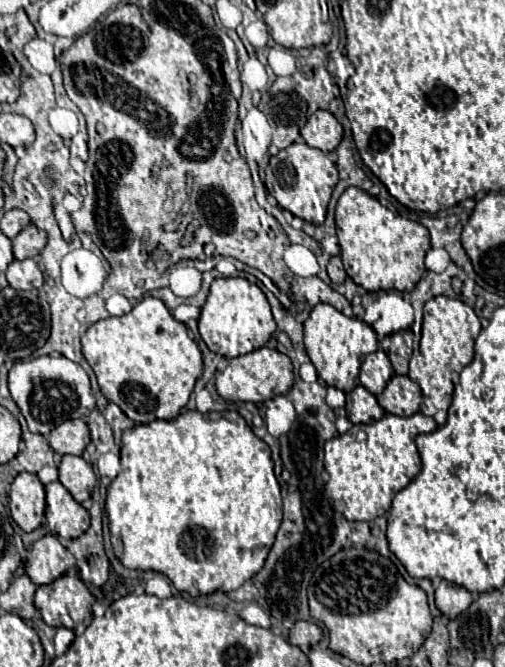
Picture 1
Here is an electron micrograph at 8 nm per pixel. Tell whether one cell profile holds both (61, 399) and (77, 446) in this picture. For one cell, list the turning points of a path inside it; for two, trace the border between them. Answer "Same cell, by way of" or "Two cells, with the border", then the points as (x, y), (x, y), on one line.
Two cells, with the border (47, 438), (48, 435), (51, 433), (51, 430), (59, 426), (59, 424), (65, 422), (65, 420), (84, 419)

